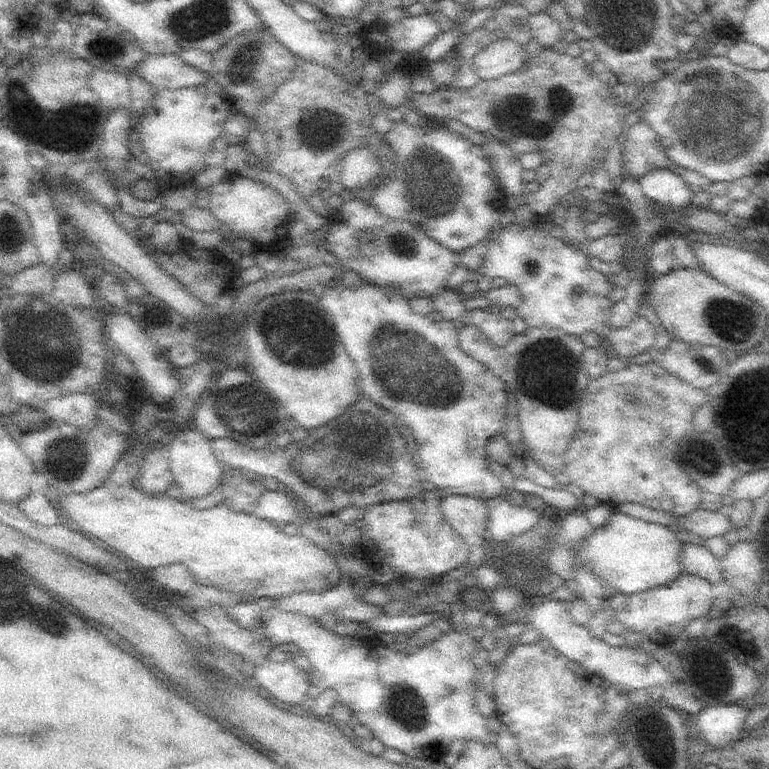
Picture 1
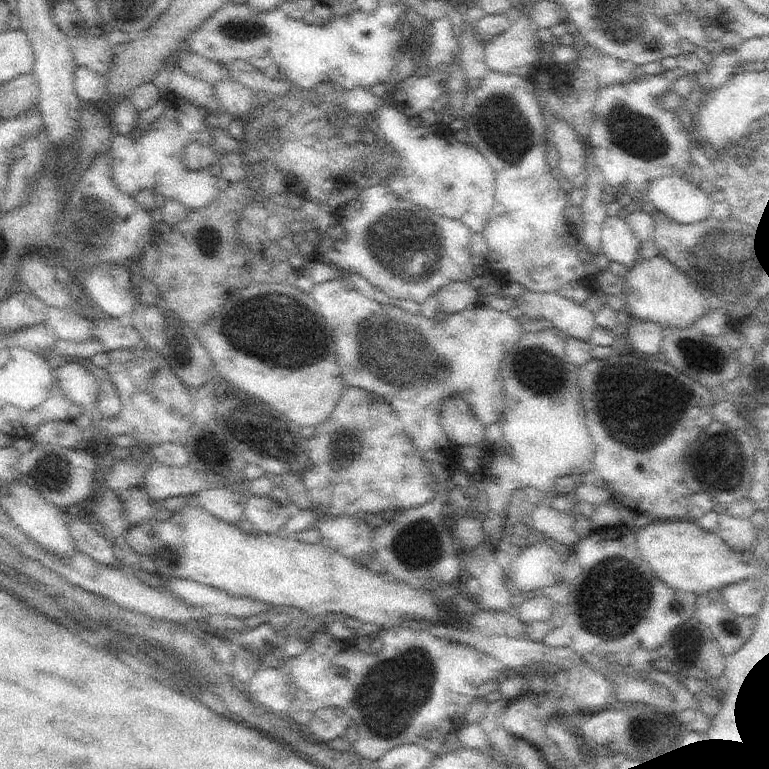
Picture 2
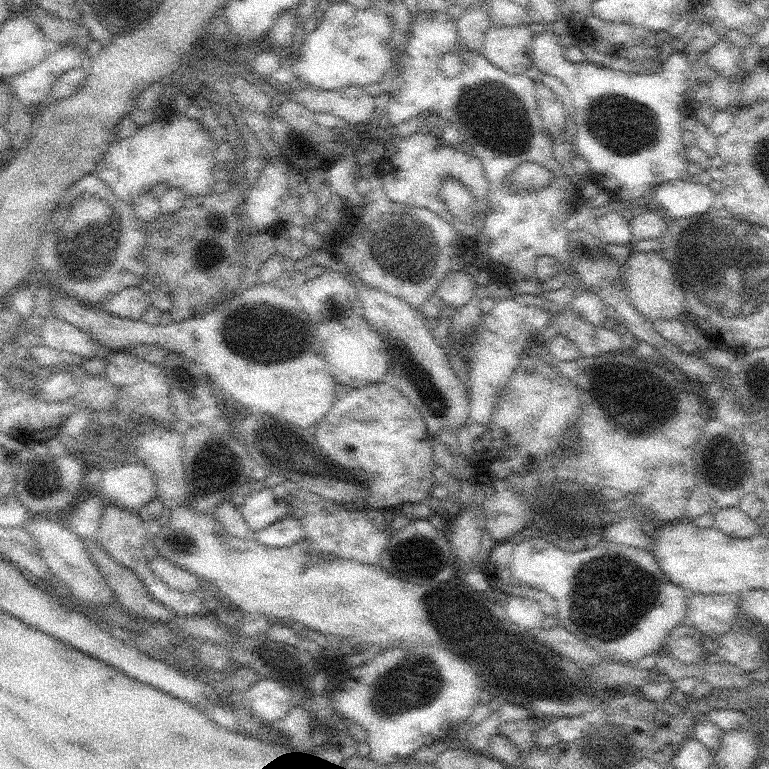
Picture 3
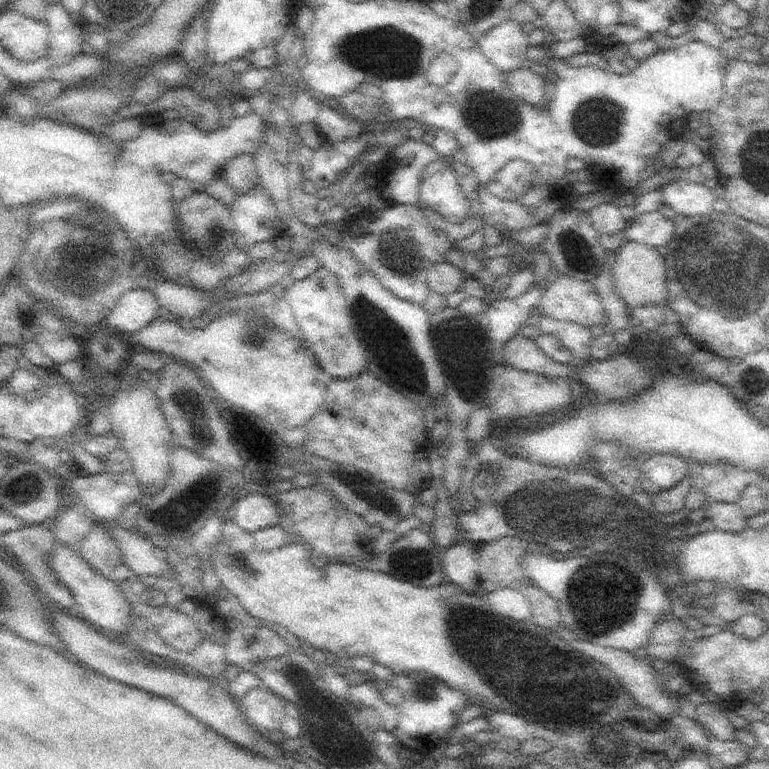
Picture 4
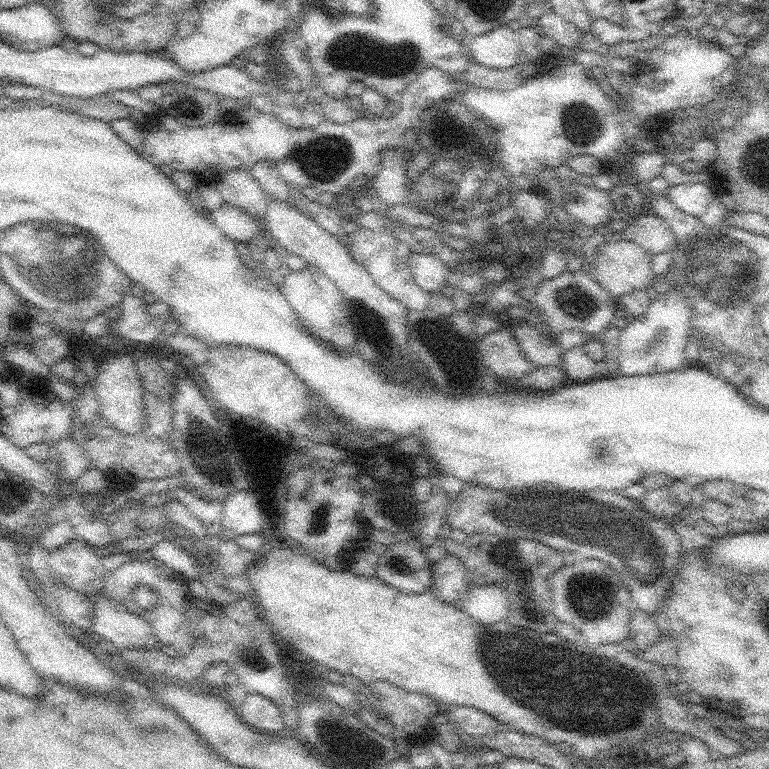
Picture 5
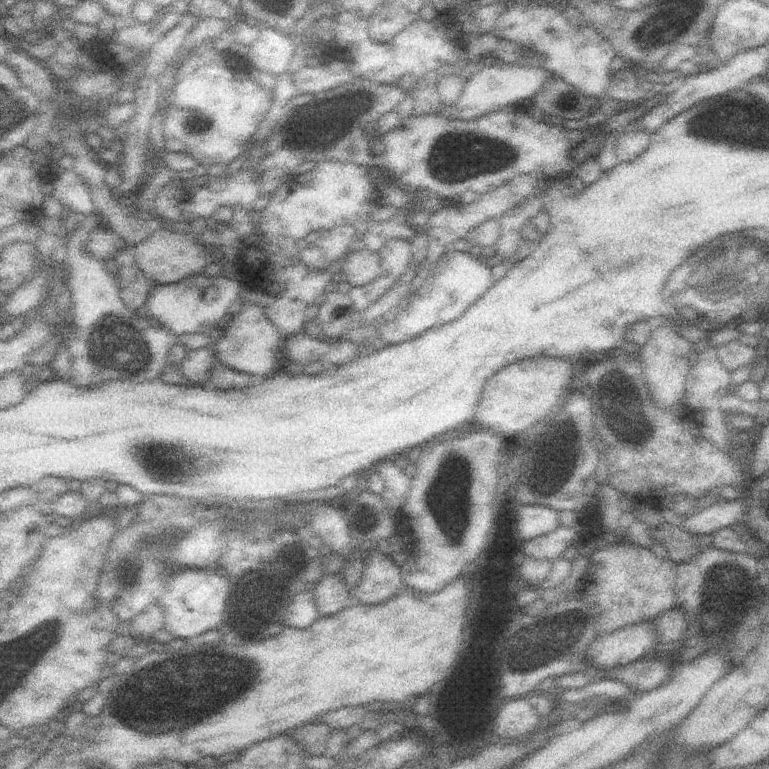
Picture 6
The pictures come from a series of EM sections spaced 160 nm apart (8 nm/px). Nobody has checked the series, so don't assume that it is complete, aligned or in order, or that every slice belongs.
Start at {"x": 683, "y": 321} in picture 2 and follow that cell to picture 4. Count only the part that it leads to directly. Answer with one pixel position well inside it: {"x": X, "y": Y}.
{"x": 640, "y": 275}

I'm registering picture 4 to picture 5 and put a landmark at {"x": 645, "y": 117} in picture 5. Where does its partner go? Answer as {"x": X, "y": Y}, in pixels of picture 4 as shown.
{"x": 645, "y": 117}

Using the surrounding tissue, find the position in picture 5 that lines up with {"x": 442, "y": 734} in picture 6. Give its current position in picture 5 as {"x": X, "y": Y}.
{"x": 326, "y": 734}

